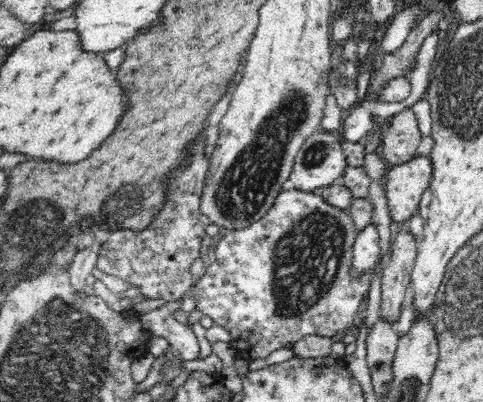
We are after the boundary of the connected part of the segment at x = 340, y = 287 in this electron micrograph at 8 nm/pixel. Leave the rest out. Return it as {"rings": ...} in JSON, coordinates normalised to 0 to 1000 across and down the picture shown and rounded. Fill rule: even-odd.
{"rings":[[[594,463],[582,473],[582,480],[567,500],[565,515],[542,547],[524,552],[516,565],[501,572],[470,572],[466,587],[447,595],[449,619],[435,637],[427,679],[402,706],[395,724],[395,741],[404,751],[402,769],[412,771],[422,786],[435,789],[441,808],[464,813],[478,838],[474,848],[478,866],[487,871],[495,891],[513,893],[516,898],[549,893],[561,878],[571,876],[573,868],[602,866],[609,853],[615,853],[634,833],[689,838],[698,828],[731,823],[747,766],[754,761],[756,744],[762,736],[770,692],[766,677],[756,677],[752,684],[733,684],[723,674],[727,639],[731,639],[729,617],[739,582],[735,562],[731,562],[731,547],[727,547],[727,537],[716,522],[681,510],[652,475],[623,478]]]}

